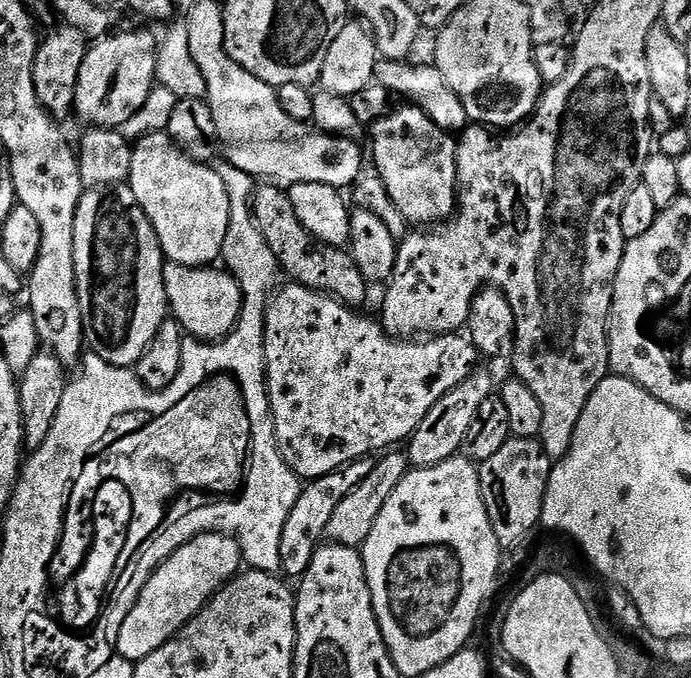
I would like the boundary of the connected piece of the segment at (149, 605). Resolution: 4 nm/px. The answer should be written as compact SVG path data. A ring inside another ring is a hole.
M203 532L186 542L169 560L159 564L146 586L140 591L122 630L118 630L116 651L133 662L145 660L154 650L172 640L207 606L215 592L220 591L242 568L240 543L222 532Z

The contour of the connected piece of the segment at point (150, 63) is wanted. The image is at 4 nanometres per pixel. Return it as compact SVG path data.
M116 32L105 34L95 41L96 44L84 53L82 70L78 74L78 90L76 91L75 115L85 120L85 125L94 128L123 129L124 123L138 110L142 110L142 102L150 94L156 84L156 54L157 41L152 41L148 32Z

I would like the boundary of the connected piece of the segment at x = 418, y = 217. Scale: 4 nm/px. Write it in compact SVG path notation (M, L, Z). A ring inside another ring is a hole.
M407 106L408 108L396 108L384 113L380 119L375 120L370 126L372 132L372 160L376 163L376 172L379 183L382 185L382 191L390 198L390 202L394 202L394 206L398 210L398 214L402 214L405 222L412 226L439 226L452 219L456 214L456 206L458 203L458 193L456 190L456 141L457 137L451 132L444 132L439 129L417 106Z

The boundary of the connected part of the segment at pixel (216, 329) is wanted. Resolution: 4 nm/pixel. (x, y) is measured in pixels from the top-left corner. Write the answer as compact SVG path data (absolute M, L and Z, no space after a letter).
M168 262L164 265L164 285L171 315L189 337L215 342L224 339L236 327L242 297L238 282L231 272L216 266L191 268Z

